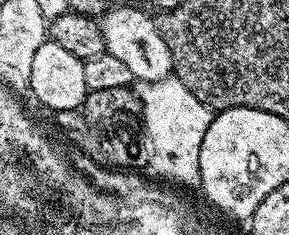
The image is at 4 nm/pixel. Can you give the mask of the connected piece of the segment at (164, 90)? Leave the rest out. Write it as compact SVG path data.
M170 74L164 80L151 80L139 88L145 132L149 135L151 164L165 180L174 180L185 188L196 189L201 183L199 174L199 150L203 146L203 134L211 126L214 113L206 109L183 82Z

